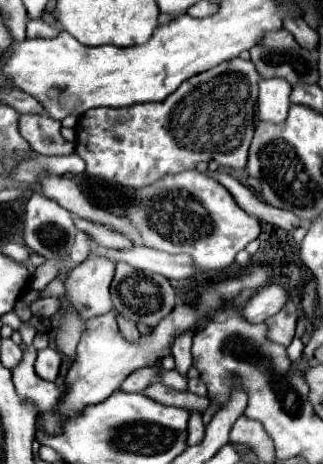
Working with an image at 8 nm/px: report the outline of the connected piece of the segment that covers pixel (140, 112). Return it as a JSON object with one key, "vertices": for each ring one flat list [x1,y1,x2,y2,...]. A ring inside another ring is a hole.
{"vertices":[[236,57,190,77,164,101,82,113,76,125,76,153,86,161,86,175,122,187,144,187,162,175,196,169,202,161,244,169,256,127,258,79,254,63]]}

